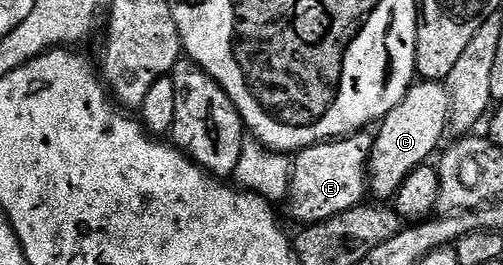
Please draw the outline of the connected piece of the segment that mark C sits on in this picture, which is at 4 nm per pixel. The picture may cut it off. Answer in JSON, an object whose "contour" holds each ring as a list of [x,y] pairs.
{"contour":[[[424,80],[414,81],[410,86],[407,96],[391,108],[391,112],[386,118],[381,119],[375,130],[375,139],[373,151],[369,157],[369,181],[367,190],[370,195],[373,194],[377,200],[391,200],[399,192],[403,180],[407,178],[412,170],[426,165],[433,153],[438,153],[442,145],[441,136],[447,132],[449,124],[449,91],[439,82],[426,82]]]}

